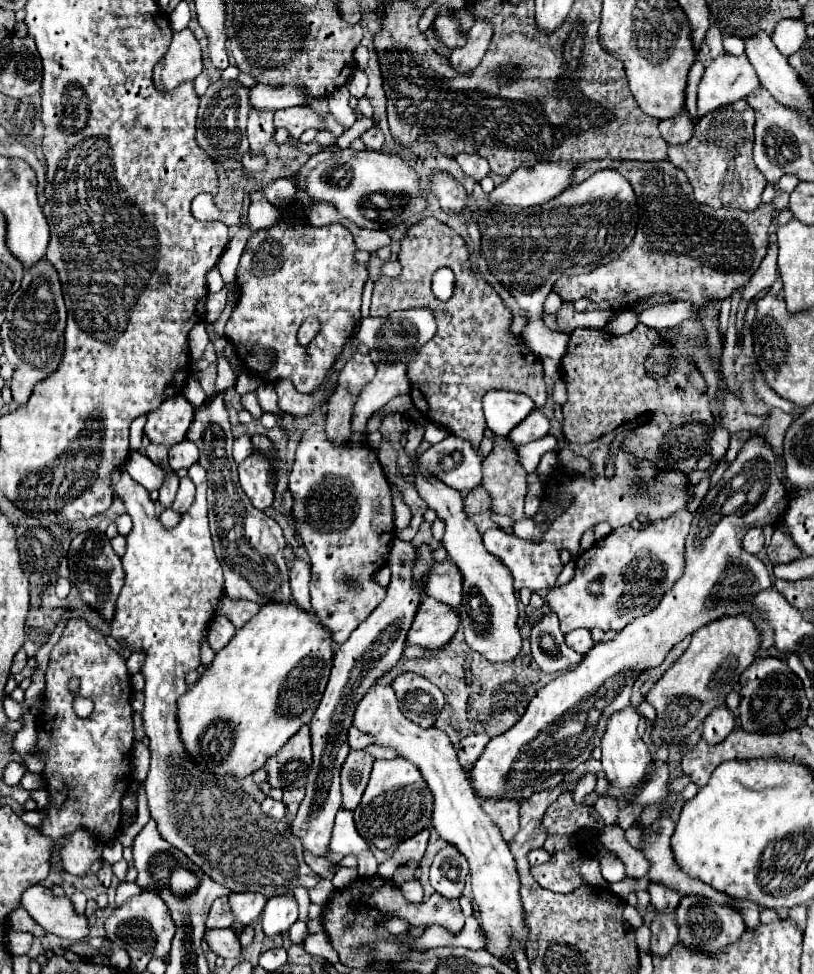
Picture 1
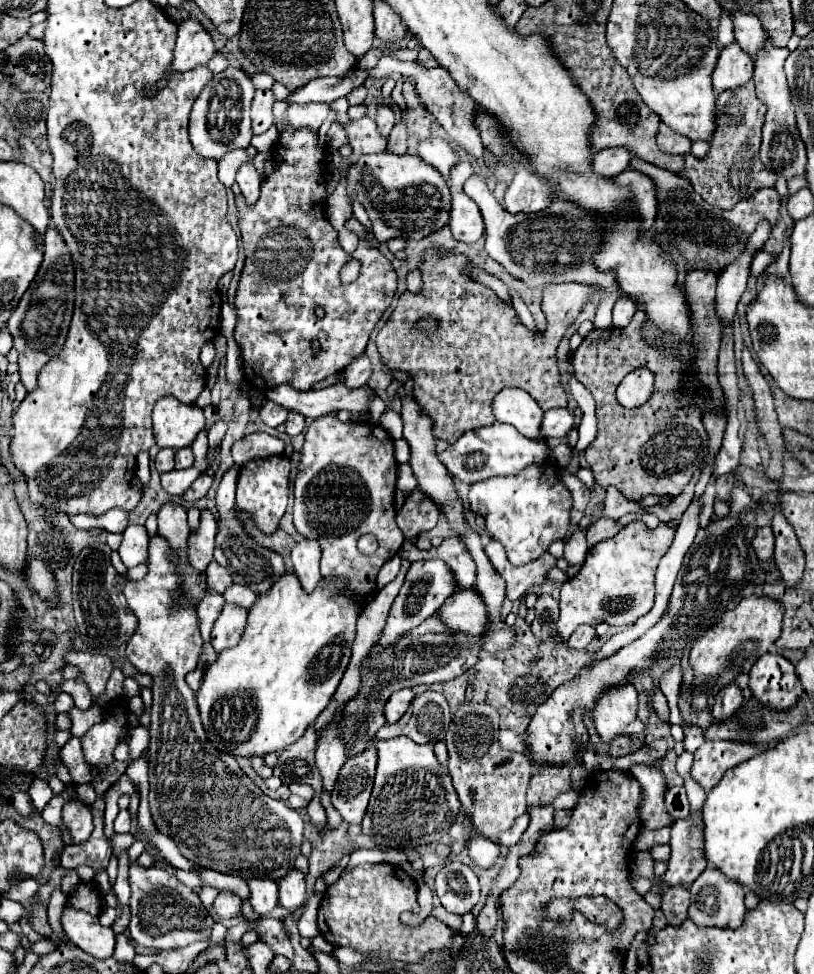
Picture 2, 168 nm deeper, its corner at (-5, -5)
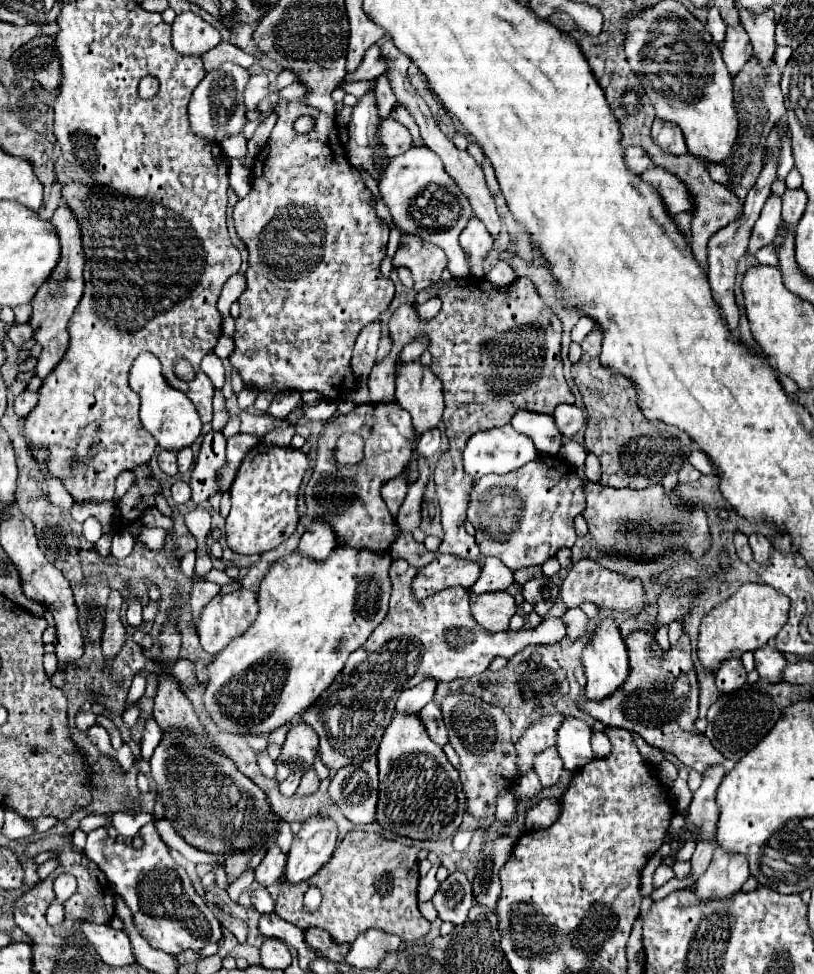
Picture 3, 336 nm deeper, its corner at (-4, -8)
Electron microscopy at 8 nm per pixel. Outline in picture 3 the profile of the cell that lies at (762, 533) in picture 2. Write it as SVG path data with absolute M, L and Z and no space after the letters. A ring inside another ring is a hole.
M749 535L749 545L753 551L753 559L757 563L767 563L773 551L773 543L765 535Z

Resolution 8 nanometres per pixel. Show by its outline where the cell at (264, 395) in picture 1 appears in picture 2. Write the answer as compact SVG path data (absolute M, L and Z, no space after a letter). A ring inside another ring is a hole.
M288 412L288 418L284 422L286 434L288 436L298 436L304 430L304 424L306 424L304 416L298 416L298 412Z

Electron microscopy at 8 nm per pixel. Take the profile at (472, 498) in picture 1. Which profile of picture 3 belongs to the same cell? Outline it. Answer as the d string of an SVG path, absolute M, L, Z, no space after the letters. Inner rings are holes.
M539 455L525 467L507 475L485 475L471 491L467 519L475 527L479 551L499 557L511 571L541 565L555 557L559 549L573 547L575 517L585 511L585 481L559 457ZM505 537L505 541L501 541Z

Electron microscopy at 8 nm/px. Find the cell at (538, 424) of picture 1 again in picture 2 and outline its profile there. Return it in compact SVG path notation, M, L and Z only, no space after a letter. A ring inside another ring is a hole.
M554 408L544 414L540 432L544 438L562 438L562 436L568 436L568 432L574 426L576 426L574 416L566 408Z

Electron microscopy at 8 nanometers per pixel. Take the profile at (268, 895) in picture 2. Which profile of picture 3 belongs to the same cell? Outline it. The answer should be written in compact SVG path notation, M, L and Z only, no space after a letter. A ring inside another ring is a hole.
M279 845L269 847L267 855L259 863L259 867L255 869L255 881L261 883L263 887L267 887L271 883L277 883L281 873L285 871L285 863L287 863L287 853L281 851Z

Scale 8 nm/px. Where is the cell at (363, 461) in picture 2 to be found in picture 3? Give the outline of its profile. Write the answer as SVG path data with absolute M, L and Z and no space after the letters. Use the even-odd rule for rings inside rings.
M395 401L357 405L347 415L337 415L335 421L325 425L317 445L315 471L305 487L307 513L313 519L325 519L337 533L337 545L351 545L355 549L387 549L399 535L395 519L389 515L385 501L381 499L381 487L385 481L403 473L413 453L413 425L409 413L397 407ZM343 433L357 433L365 441L365 461L341 467L333 459L335 441Z

